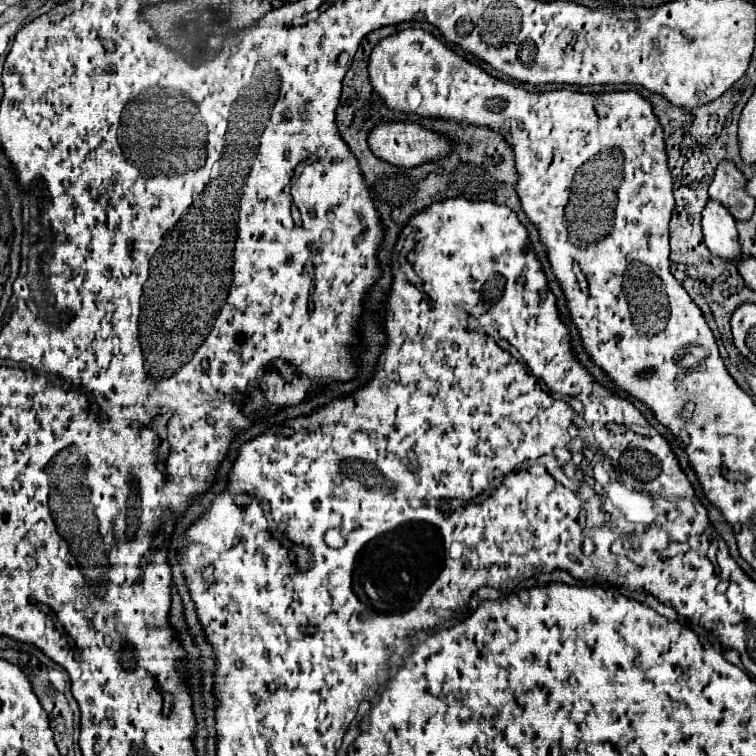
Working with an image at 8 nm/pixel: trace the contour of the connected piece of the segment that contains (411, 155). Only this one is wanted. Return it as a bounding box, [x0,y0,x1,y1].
[368,123,450,167]

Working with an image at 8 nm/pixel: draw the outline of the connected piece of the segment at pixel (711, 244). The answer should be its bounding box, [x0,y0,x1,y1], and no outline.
[702,199,742,265]

